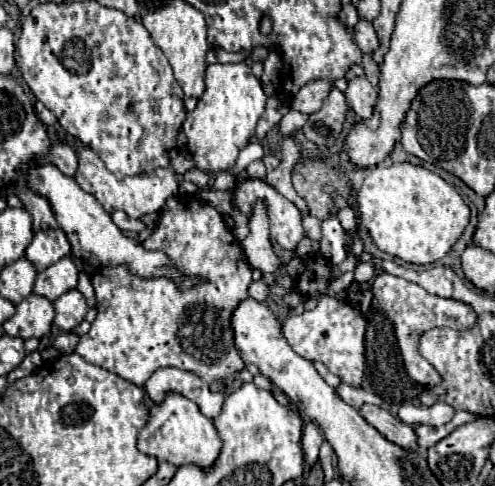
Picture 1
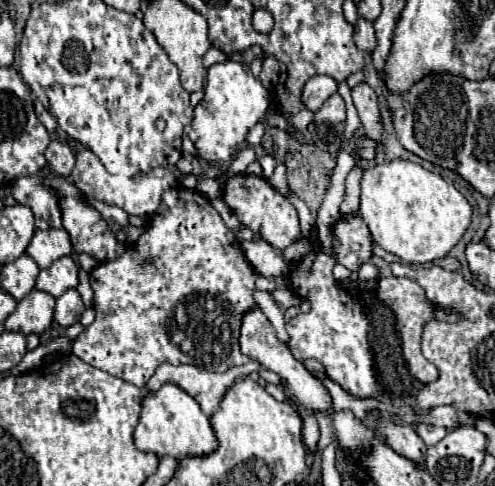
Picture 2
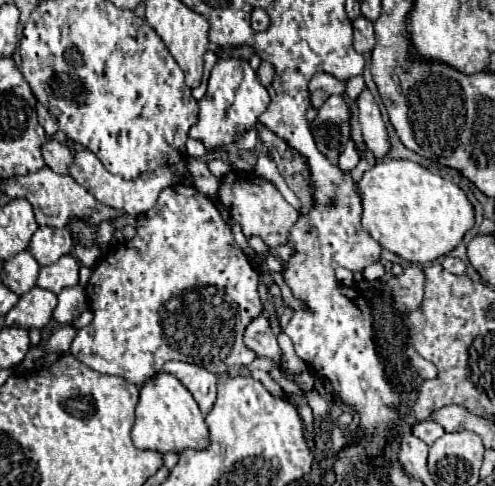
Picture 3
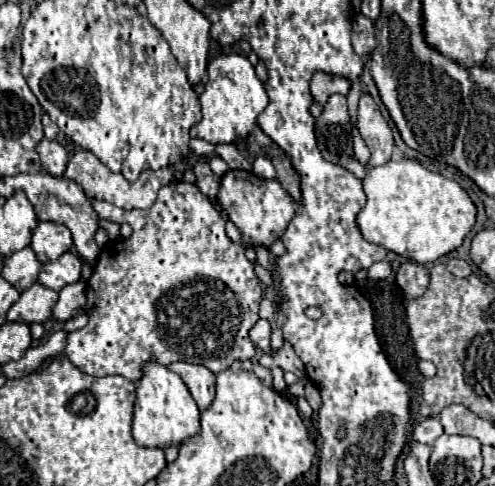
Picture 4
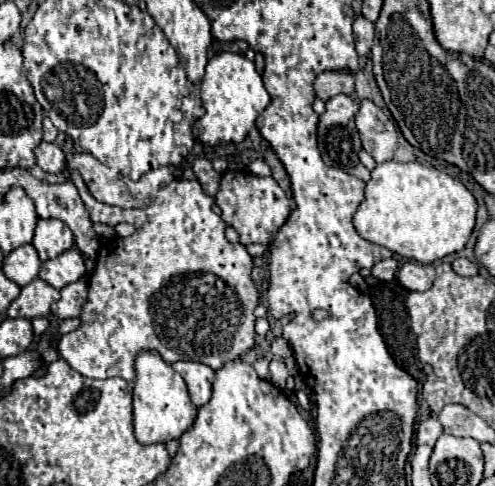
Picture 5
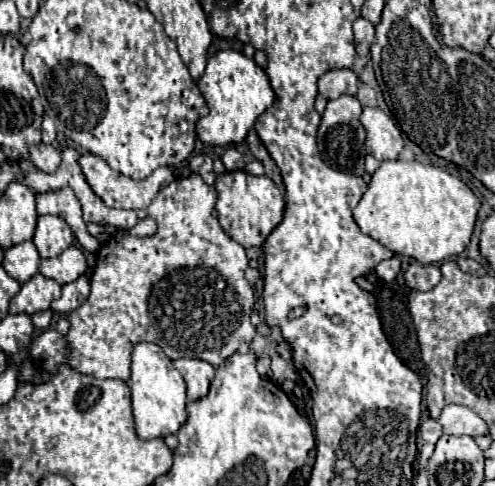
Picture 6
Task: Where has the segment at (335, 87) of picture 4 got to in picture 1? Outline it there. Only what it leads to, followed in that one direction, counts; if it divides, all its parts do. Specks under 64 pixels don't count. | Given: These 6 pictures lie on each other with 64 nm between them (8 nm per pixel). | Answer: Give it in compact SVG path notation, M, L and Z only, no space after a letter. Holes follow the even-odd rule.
M314 80L314 82L308 82L306 86L302 86L290 100L290 106L292 110L298 110L302 114L312 114L312 112L318 112L322 108L322 102L324 98L328 96L332 88L332 82L328 80Z

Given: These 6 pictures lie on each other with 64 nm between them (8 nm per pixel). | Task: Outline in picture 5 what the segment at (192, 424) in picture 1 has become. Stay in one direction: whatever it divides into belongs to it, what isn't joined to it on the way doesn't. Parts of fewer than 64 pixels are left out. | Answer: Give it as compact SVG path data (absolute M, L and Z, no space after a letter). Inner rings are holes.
M140 352L136 360L136 384L134 384L134 436L140 444L166 444L168 440L178 440L186 430L192 428L196 420L196 406L190 402L186 382L182 376L166 364L158 352Z

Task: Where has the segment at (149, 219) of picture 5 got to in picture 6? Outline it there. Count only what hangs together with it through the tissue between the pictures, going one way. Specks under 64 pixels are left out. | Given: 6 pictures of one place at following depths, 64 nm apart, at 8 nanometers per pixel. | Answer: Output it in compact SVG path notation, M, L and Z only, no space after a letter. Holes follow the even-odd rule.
M66 148L62 152L62 164L58 172L26 172L24 184L36 192L60 190L70 186L84 210L86 222L96 224L112 224L120 228L132 228L142 218L156 220L156 234L140 238L140 236L126 236L116 234L108 248L100 248L96 254L96 268L90 278L90 296L88 300L74 310L70 320L70 332L66 334L66 358L68 364L78 370L80 374L94 376L100 380L106 378L120 378L130 380L130 354L138 342L152 342L158 344L170 360L178 358L198 358L214 368L218 368L224 360L228 360L234 352L238 352L244 344L250 344L256 328L250 324L250 314L256 304L252 284L244 278L248 268L248 256L244 248L234 242L220 226L214 212L216 204L216 190L208 186L198 174L190 174L188 178L180 178L170 182L166 188L158 192L158 196L150 202L146 210L116 210L108 208L88 186L80 166L78 166L78 152L74 148Z

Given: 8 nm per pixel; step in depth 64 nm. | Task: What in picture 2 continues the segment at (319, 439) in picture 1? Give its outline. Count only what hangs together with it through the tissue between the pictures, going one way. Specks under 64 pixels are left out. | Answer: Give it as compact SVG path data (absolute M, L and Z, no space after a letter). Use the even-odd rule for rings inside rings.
M302 412L302 420L304 420L304 426L302 426L302 440L304 440L304 446L308 452L316 452L316 446L318 446L318 438L320 438L320 430L318 430L318 422L316 418L310 414L310 412Z

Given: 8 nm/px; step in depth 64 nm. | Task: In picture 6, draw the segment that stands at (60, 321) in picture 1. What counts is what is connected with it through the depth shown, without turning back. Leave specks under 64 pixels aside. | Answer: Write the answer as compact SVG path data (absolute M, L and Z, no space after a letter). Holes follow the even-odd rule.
M86 276L62 286L62 296L52 302L52 312L60 316L68 316L72 310L82 306L90 294L90 282Z

